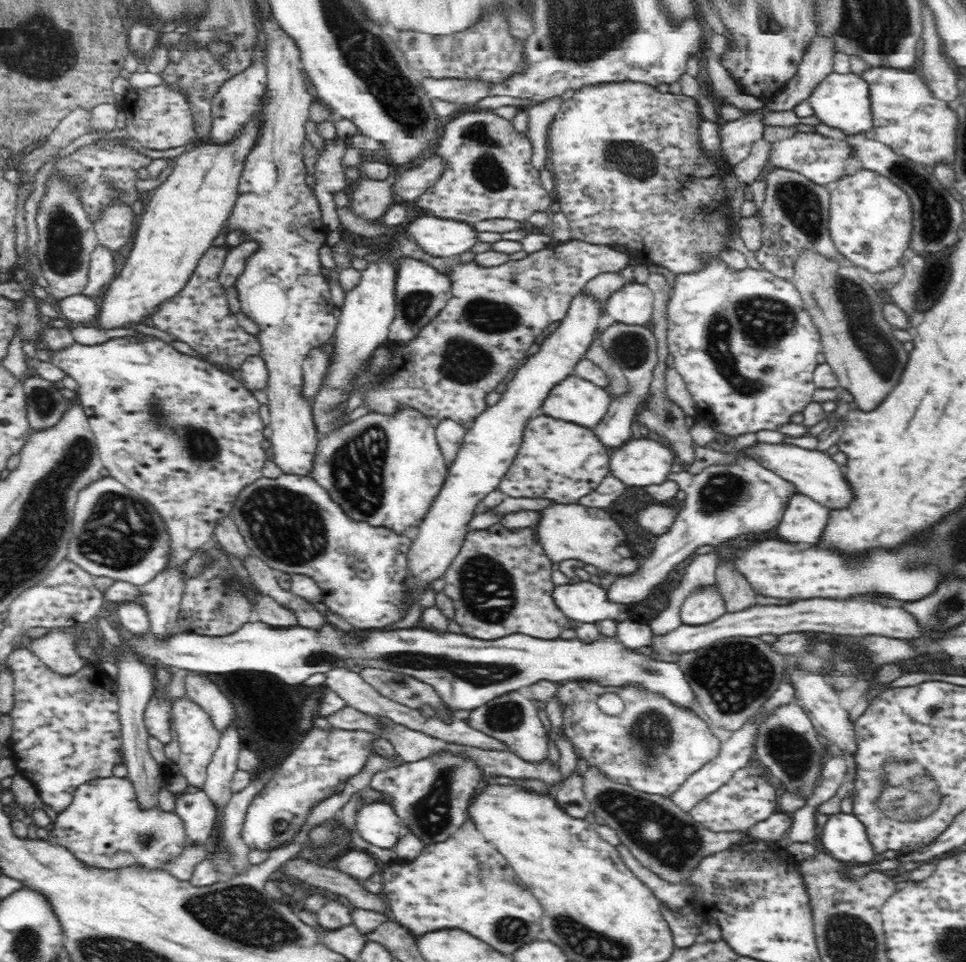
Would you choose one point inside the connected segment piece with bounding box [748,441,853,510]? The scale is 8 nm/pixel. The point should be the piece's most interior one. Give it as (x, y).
(812, 473)

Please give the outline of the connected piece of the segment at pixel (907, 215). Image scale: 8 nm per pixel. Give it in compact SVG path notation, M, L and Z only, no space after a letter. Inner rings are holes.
M866 168L854 174L842 176L837 187L830 192L830 237L835 247L847 259L849 265L871 273L881 273L892 269L904 256L910 234L912 234L913 210L906 191L894 184L887 176Z

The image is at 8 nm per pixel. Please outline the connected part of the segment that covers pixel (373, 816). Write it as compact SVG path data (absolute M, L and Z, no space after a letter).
M387 801L364 806L356 816L359 835L380 848L391 848L399 839L404 821Z

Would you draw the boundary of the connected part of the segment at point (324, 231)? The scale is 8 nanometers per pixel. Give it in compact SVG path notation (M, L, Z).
M266 20L267 44L267 89L265 102L260 116L260 132L254 148L245 158L244 168L237 186L237 202L232 210L232 218L228 222L230 230L244 228L250 232L250 238L258 242L254 257L247 258L244 272L239 277L239 299L241 309L254 320L258 326L256 337L260 341L262 357L269 372L266 394L270 399L269 411L272 422L272 450L274 463L282 468L283 473L295 475L309 475L320 435L313 419L311 400L303 396L304 369L302 369L309 352L317 346L332 342L338 323L338 318L332 313L334 303L328 286L327 278L320 272L322 264L318 255L318 248L326 242L329 230L320 224L319 204L315 194L306 186L306 165L304 165L304 122L309 119L309 106L315 99L309 86L308 79L303 72L303 62L300 48L296 43L278 30L276 21Z

